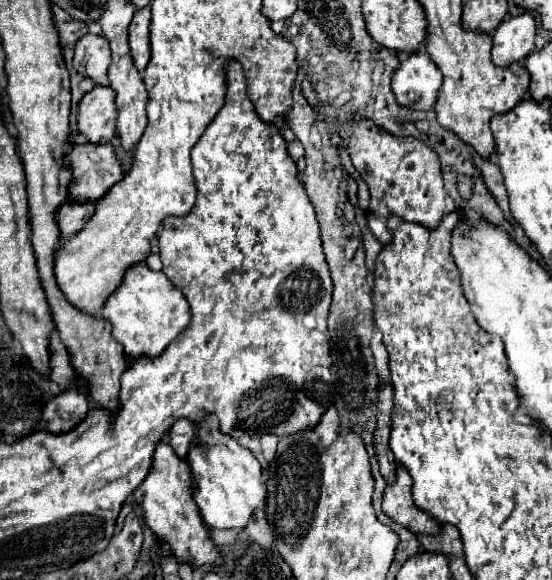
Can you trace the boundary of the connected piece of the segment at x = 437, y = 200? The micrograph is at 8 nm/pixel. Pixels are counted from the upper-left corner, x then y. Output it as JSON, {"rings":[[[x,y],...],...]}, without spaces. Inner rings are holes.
{"rings":[[[351,120],[341,130],[345,138],[347,152],[359,176],[369,184],[371,204],[367,210],[367,224],[377,240],[387,246],[391,244],[391,230],[387,228],[387,218],[393,214],[405,222],[423,224],[427,230],[433,230],[443,216],[447,214],[445,190],[441,178],[439,158],[431,148],[415,138],[399,138],[381,128],[375,128],[367,120]]]}

